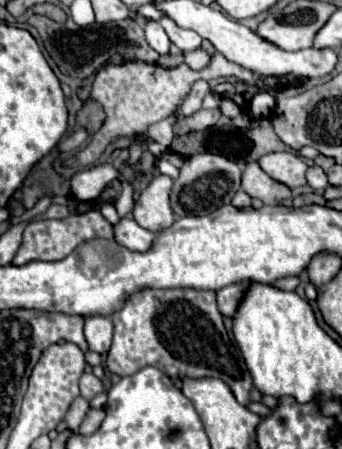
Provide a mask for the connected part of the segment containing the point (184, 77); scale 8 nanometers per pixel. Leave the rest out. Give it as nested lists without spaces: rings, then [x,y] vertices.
[[[216,52],[212,56],[210,64],[200,72],[190,70],[186,64],[172,68],[172,70],[166,70],[166,68],[160,68],[156,64],[144,64],[144,62],[128,62],[128,64],[122,64],[122,66],[102,68],[94,78],[92,100],[96,100],[104,108],[106,120],[104,120],[102,128],[92,134],[86,148],[80,150],[76,154],[76,158],[72,158],[70,164],[82,164],[84,166],[84,164],[96,162],[100,158],[100,154],[104,152],[106,144],[110,144],[112,138],[146,132],[152,124],[168,118],[180,106],[180,102],[188,94],[192,82],[212,80],[212,78],[218,78],[218,76],[234,76],[234,78],[248,82],[248,84],[256,82],[254,72],[248,72],[248,68],[240,68],[240,64],[232,64],[230,60],[220,56],[220,52]]]

